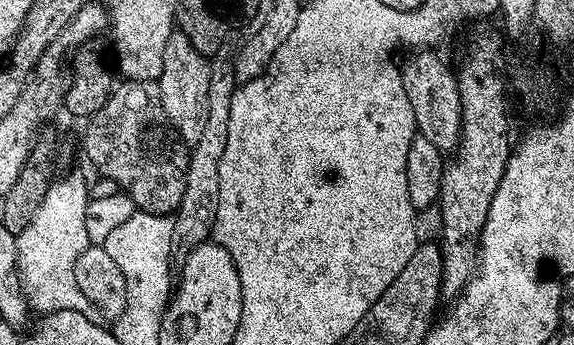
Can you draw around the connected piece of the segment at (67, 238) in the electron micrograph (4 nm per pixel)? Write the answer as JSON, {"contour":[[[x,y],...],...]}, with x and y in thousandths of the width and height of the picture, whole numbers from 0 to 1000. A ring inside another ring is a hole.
{"contour":[[[136,496],[106,507],[89,528],[84,559],[77,559],[77,583],[70,583],[56,641],[49,641],[49,664],[28,687],[31,800],[47,881],[57,899],[61,890],[66,907],[131,901],[146,907],[153,930],[172,930],[178,925],[174,896],[167,896],[167,884],[160,884],[146,849],[139,849],[139,826],[132,826],[132,745],[159,713],[148,652],[148,612],[159,580],[153,519]]]}

